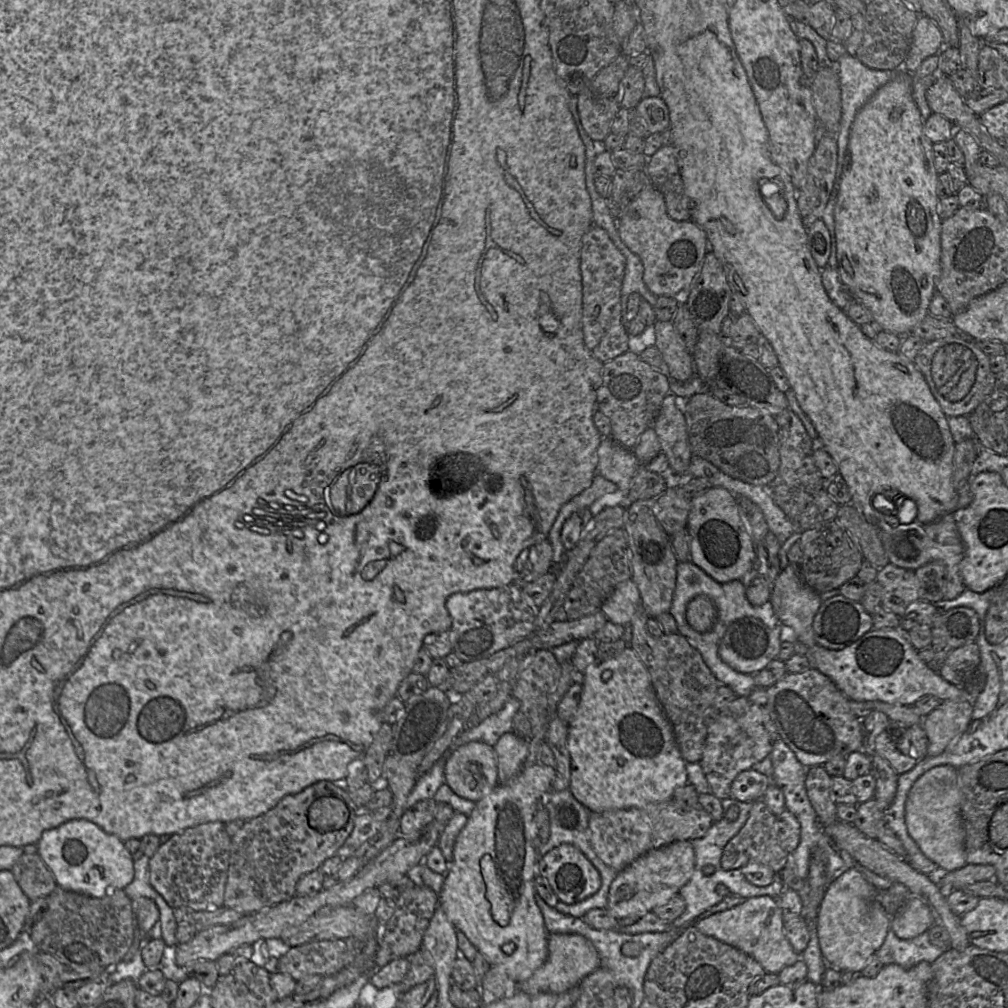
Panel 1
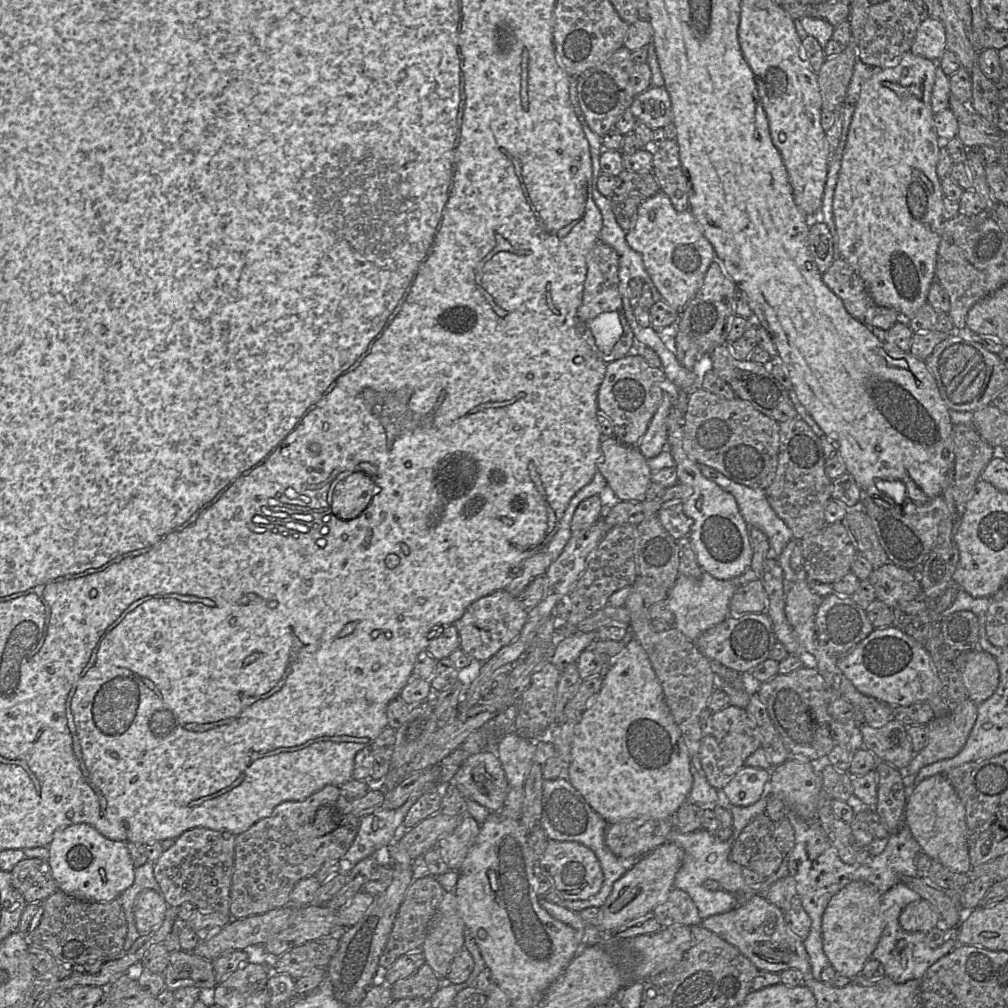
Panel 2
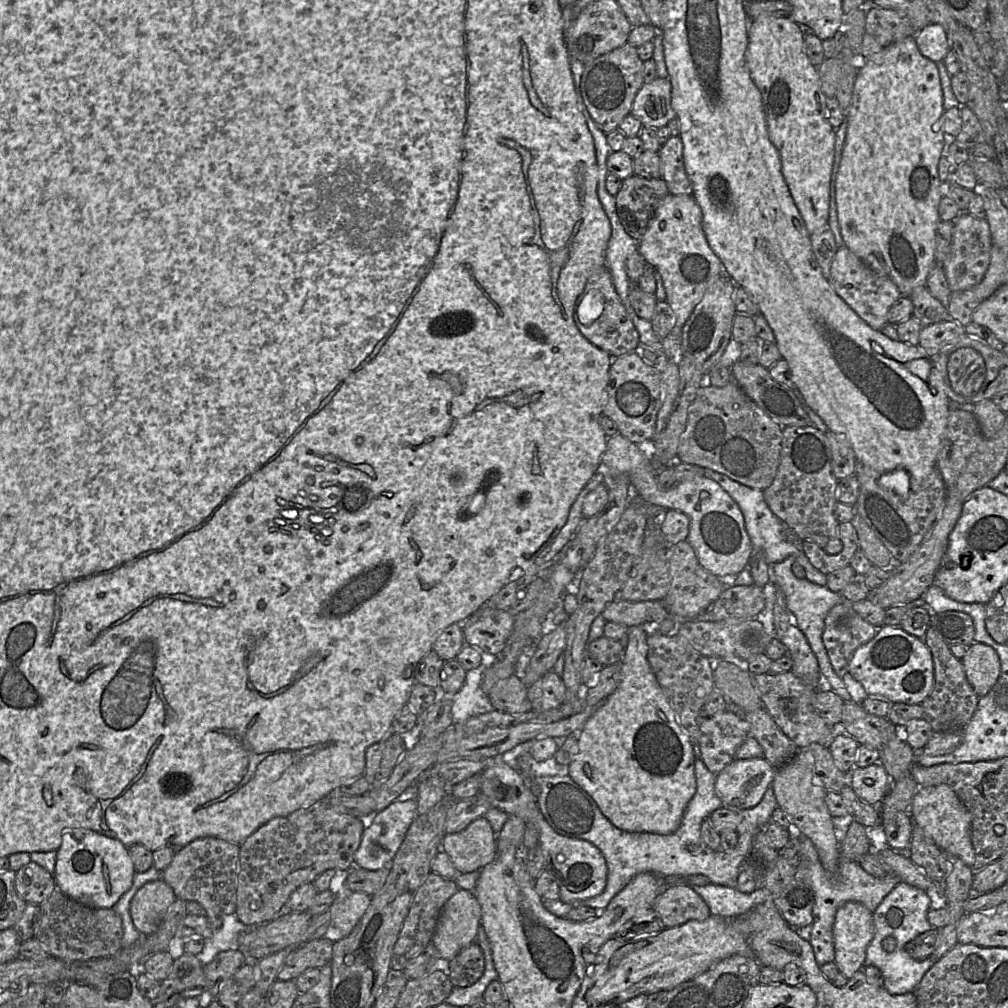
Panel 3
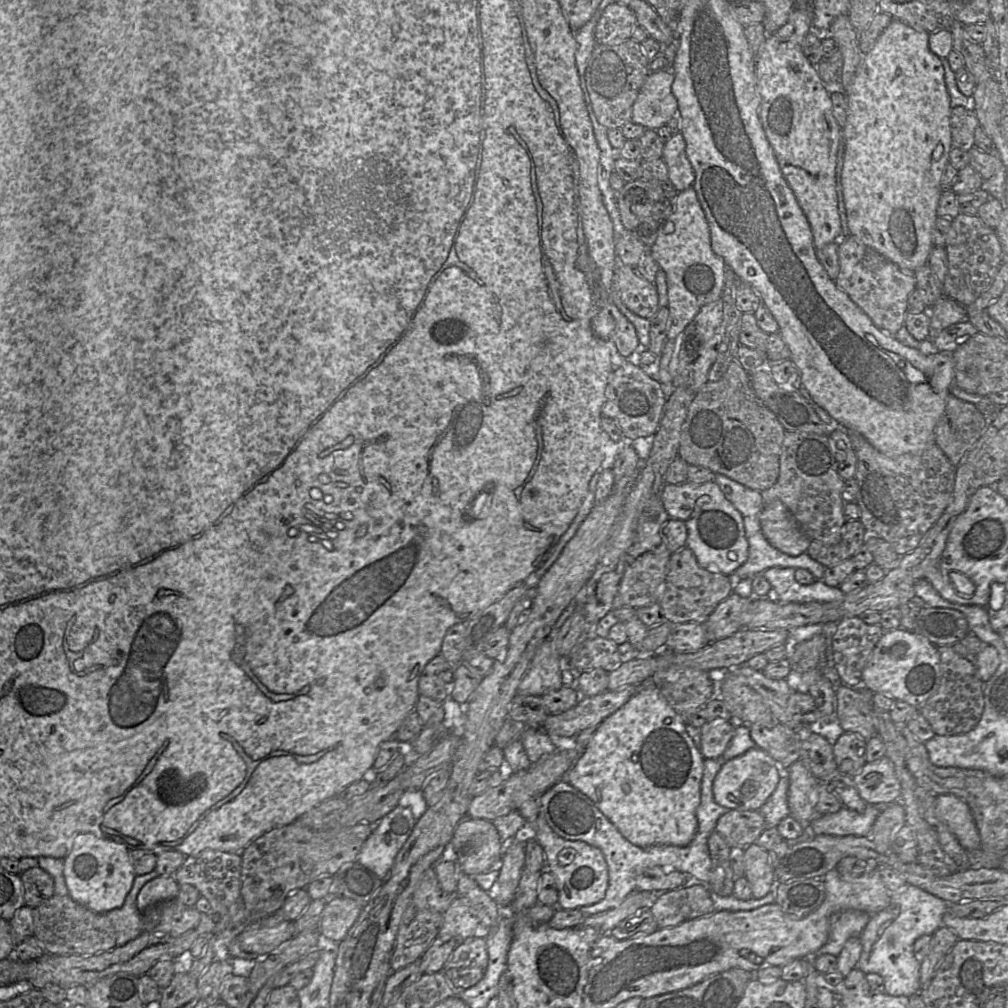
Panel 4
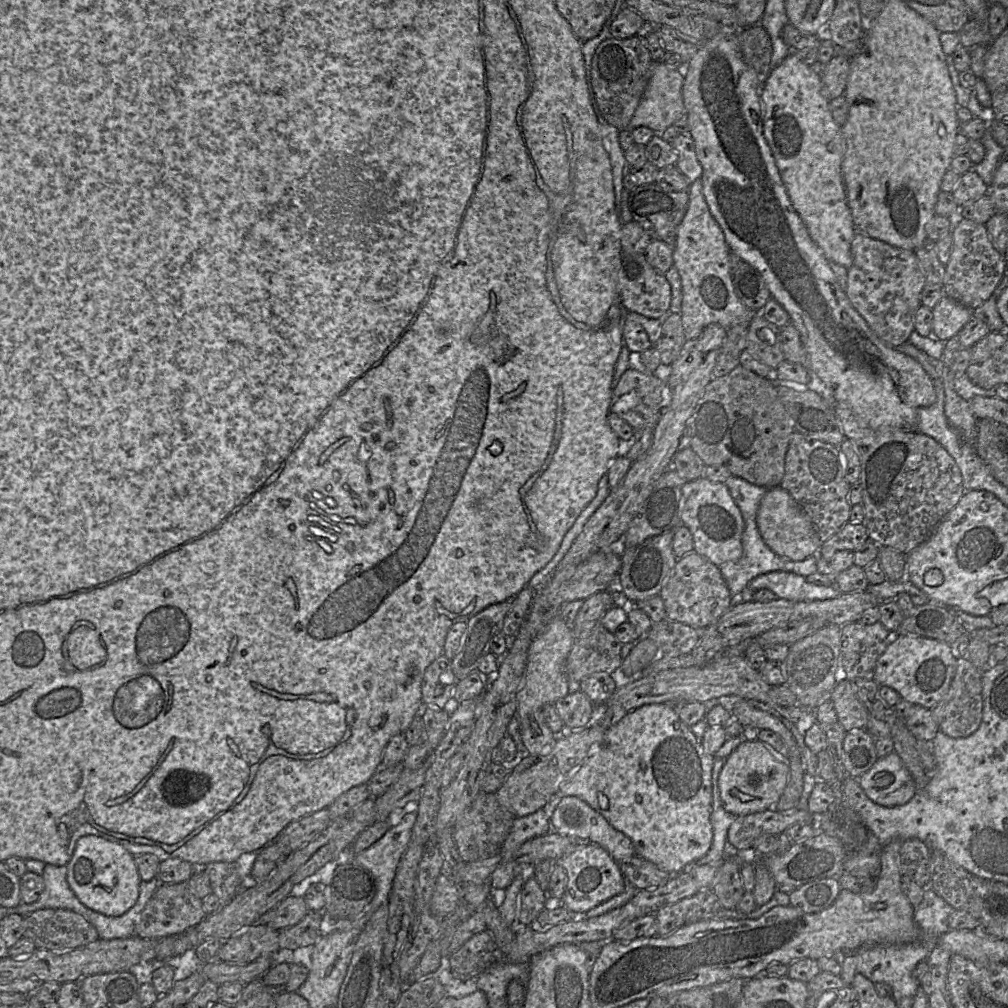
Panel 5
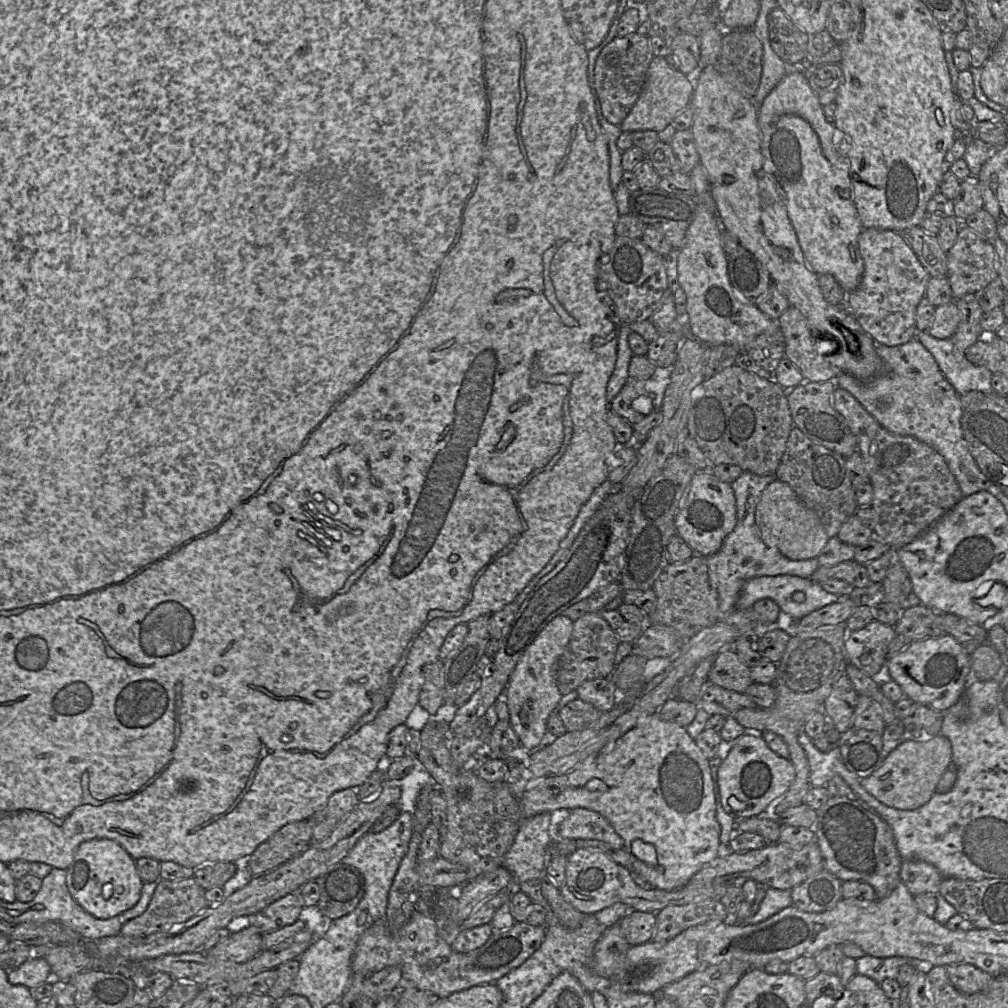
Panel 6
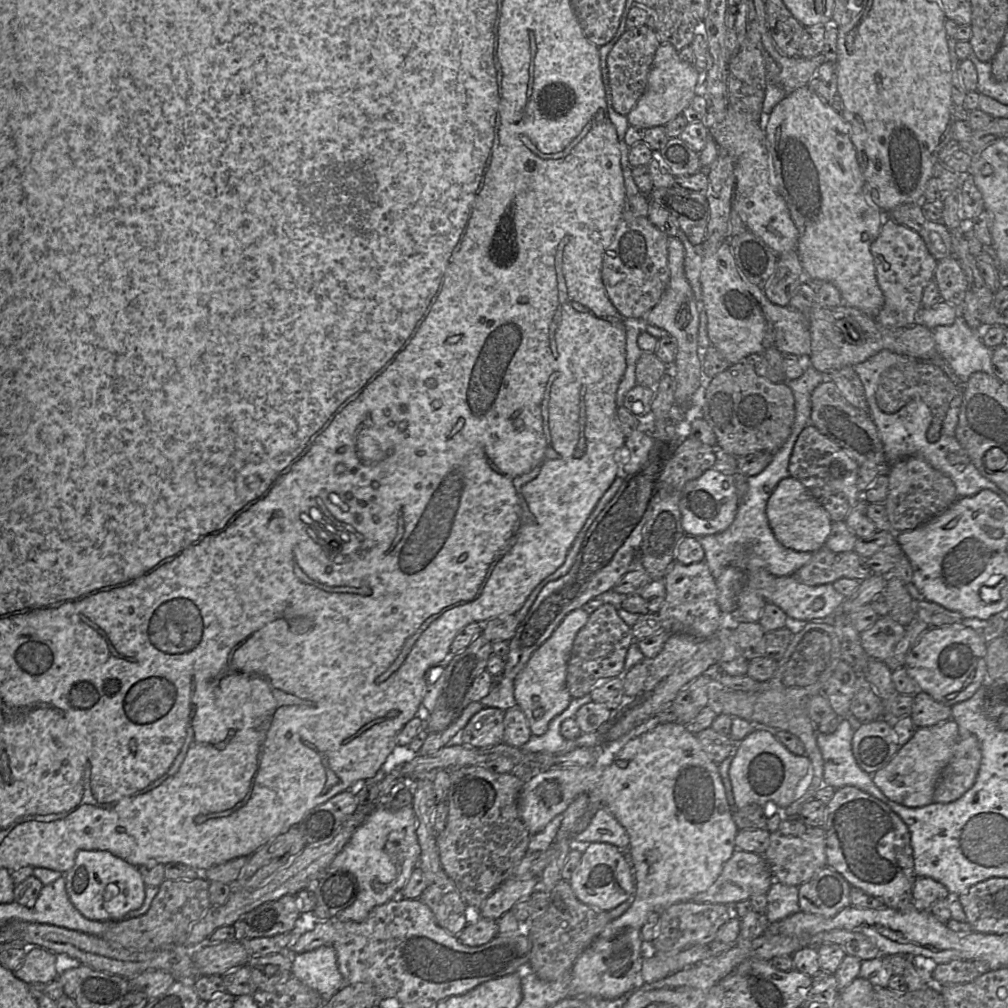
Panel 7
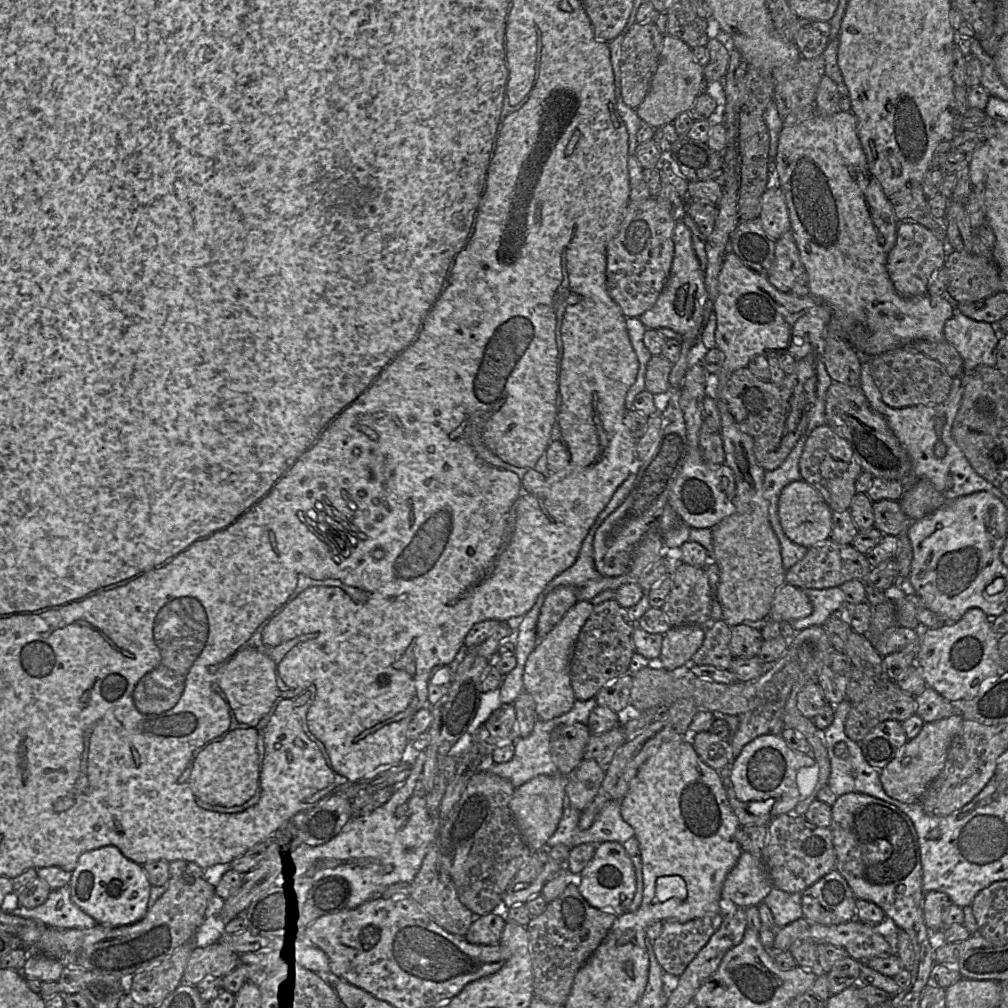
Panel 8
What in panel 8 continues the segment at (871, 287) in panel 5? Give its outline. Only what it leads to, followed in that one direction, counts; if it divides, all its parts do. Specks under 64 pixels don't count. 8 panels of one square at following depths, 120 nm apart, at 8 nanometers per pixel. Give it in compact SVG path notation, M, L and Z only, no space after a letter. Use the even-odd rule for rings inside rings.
M897 221L897 239L887 257L887 271L898 294L905 298L926 294L933 276L944 266L945 242L917 222Z

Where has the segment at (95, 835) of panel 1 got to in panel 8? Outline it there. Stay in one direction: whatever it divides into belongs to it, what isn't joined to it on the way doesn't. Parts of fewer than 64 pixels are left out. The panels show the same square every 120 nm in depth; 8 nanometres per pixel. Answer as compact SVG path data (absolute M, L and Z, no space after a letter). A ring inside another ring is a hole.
M113 845L87 851L80 855L69 883L72 902L91 916L98 924L109 927L130 925L143 919L148 911L151 884L143 867L128 858Z

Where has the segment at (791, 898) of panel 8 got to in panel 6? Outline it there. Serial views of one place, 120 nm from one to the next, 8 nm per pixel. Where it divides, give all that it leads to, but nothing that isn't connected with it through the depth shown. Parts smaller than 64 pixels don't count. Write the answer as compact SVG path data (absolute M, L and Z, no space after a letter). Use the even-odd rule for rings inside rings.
M765 887L765 896L759 905L758 911L753 916L745 920L737 920L737 916L734 914L727 914L723 922L728 925L757 924L789 906L792 906L791 890Z

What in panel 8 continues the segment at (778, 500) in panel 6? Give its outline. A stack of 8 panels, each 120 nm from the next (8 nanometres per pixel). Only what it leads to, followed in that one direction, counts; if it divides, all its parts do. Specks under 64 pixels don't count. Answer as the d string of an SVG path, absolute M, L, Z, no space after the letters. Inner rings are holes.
M802 479L783 488L778 502L778 515L785 535L798 545L809 548L830 538L832 511L821 494Z

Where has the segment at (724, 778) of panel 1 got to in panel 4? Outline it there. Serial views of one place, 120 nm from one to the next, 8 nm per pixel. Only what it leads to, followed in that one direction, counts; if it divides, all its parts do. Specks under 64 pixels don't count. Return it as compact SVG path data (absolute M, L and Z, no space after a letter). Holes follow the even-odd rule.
M717 718L700 728L700 752L705 759L721 759L734 732L732 724Z

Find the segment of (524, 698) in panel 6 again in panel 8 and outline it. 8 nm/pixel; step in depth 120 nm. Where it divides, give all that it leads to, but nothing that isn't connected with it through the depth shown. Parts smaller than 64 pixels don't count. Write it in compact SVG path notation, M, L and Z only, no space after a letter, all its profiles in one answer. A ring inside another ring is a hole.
M578 601L545 638L538 641L527 658L523 672L523 686L524 691L529 693L535 701L535 710L539 720L548 721L554 719L569 712L573 707L575 696L570 680L570 660L581 628L592 613L593 607L590 601Z

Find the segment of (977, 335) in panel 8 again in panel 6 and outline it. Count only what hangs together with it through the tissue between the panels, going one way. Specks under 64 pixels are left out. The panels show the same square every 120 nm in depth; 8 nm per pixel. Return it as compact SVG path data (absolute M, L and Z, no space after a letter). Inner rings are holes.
M917 332L915 336L933 355L941 372L959 395L970 391L979 391L984 394L992 393L992 372L985 365L975 365L968 361L965 354L961 354L954 347L952 338L937 339L928 332Z

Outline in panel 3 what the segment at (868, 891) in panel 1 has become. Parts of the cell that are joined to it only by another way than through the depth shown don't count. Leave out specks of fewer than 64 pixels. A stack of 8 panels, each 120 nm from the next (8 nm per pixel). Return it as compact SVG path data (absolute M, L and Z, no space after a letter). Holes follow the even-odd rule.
M849 901L836 912L833 925L835 964L848 980L864 968L866 950L874 936L873 912L859 902Z

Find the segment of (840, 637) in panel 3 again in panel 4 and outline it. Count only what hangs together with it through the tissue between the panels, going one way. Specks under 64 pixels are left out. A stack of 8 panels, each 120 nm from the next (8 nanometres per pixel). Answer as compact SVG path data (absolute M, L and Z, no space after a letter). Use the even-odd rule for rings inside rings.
M859 617L842 618L837 622L831 650L833 667L842 684L861 683L862 671L883 633L880 624L866 624Z

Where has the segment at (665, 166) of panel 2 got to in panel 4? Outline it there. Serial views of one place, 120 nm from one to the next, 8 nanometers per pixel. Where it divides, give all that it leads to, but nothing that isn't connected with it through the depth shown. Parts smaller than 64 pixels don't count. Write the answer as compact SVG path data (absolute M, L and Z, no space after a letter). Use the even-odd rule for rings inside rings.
M681 133L672 135L662 150L662 159L668 169L668 182L682 192L693 185L695 174L685 152L685 140Z

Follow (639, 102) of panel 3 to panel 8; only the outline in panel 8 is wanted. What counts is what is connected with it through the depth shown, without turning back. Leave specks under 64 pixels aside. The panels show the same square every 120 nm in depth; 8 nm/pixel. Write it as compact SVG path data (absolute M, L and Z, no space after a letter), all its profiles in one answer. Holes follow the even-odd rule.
M664 35L659 62L651 79L650 89L640 106L635 109L641 121L653 128L660 128L688 112L702 91L703 67L694 60L692 48L682 40Z

